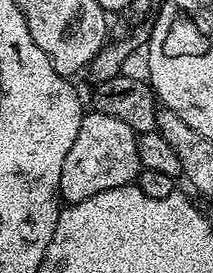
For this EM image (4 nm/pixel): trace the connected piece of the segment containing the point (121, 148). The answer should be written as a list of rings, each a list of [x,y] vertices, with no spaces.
[[[85,113],[78,128],[78,137],[70,147],[70,152],[66,152],[66,160],[62,160],[61,199],[68,204],[81,202],[90,200],[90,196],[98,196],[98,192],[110,192],[110,188],[122,188],[135,183],[142,169],[140,146],[136,141],[138,135],[130,128],[130,124],[114,120],[114,116]]]

